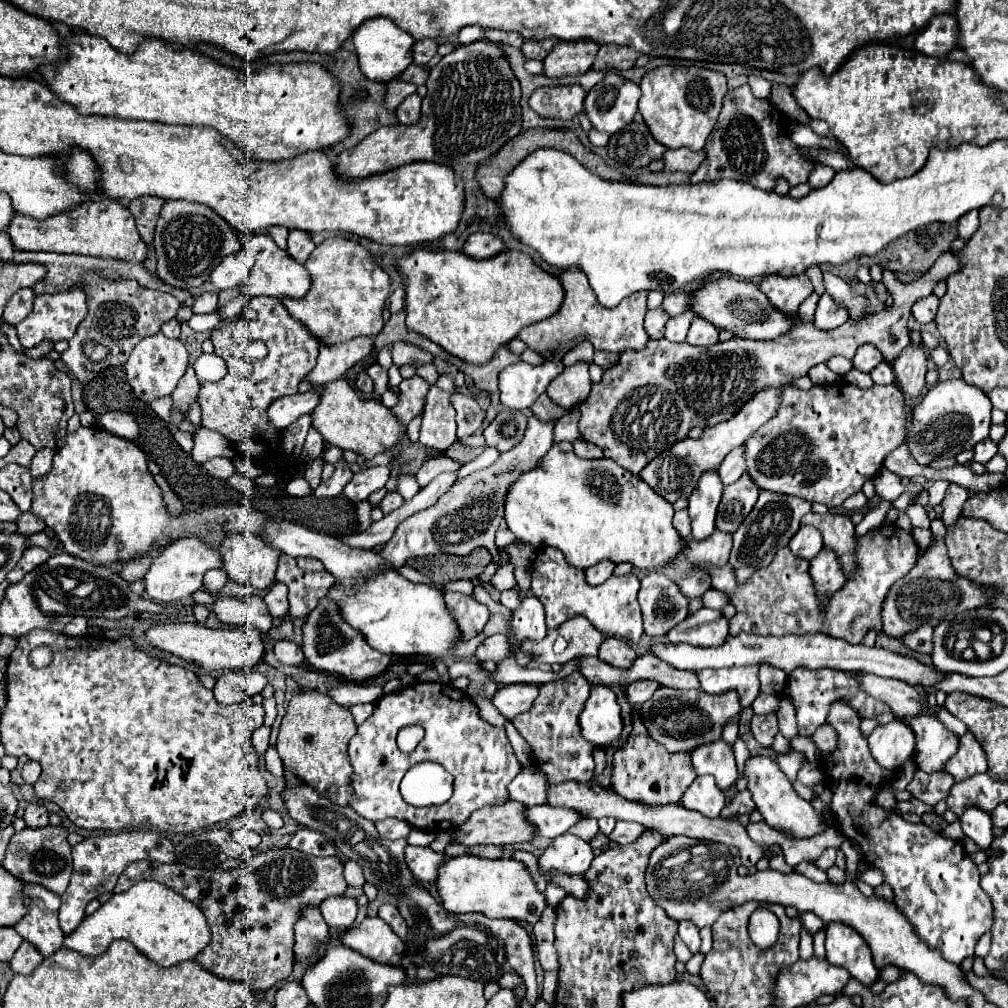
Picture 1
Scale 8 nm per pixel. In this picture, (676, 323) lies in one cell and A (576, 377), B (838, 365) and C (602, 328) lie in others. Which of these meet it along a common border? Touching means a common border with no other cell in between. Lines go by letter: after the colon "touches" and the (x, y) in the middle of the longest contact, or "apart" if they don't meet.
A: apart
B: apart
C: apart

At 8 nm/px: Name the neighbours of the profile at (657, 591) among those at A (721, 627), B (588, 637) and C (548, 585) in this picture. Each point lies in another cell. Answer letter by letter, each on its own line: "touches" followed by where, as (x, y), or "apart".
A: touches (675, 625)
B: apart
C: touches (640, 607)

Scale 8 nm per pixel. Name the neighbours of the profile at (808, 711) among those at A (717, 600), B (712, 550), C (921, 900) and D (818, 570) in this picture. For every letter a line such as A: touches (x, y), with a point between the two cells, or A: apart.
A: apart
B: apart
C: touches (844, 702)
D: apart

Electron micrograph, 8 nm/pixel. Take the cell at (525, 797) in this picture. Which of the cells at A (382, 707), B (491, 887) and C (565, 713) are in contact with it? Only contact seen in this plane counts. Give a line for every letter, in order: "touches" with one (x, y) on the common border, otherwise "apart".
A: touches (511, 780)
B: apart
C: touches (544, 775)

